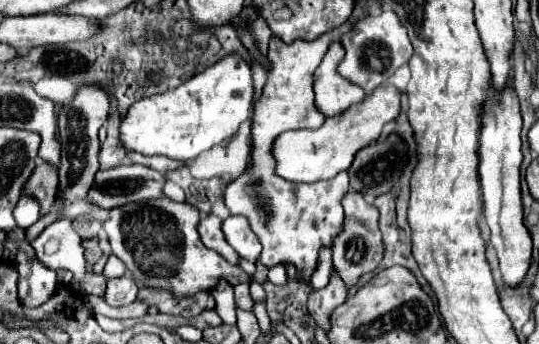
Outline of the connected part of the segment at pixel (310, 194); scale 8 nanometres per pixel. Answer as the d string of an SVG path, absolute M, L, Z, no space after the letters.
M343 23L333 31L325 33L313 43L295 41L293 45L285 45L277 37L269 43L269 77L263 87L261 97L253 105L251 117L251 137L253 151L249 167L233 181L229 181L223 199L227 201L227 209L231 215L247 217L253 233L263 245L259 263L271 267L275 263L291 263L297 269L297 281L303 279L309 283L313 271L319 263L319 249L333 247L335 237L343 229L345 213L341 199L349 193L349 175L341 171L333 179L323 179L317 183L291 183L273 173L275 161L271 155L273 141L277 135L289 129L317 129L323 125L325 117L315 107L313 97L313 73L321 63L333 41L341 41L341 37L351 29L351 23Z

